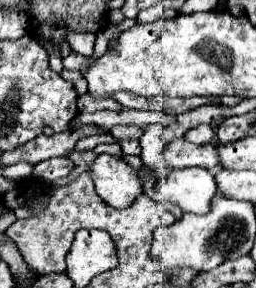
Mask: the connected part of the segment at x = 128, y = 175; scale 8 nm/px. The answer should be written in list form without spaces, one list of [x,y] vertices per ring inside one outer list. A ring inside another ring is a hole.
[[[98,154],[88,172],[100,198],[114,208],[130,206],[132,200],[142,192],[140,182],[136,182],[134,168],[110,154]]]

